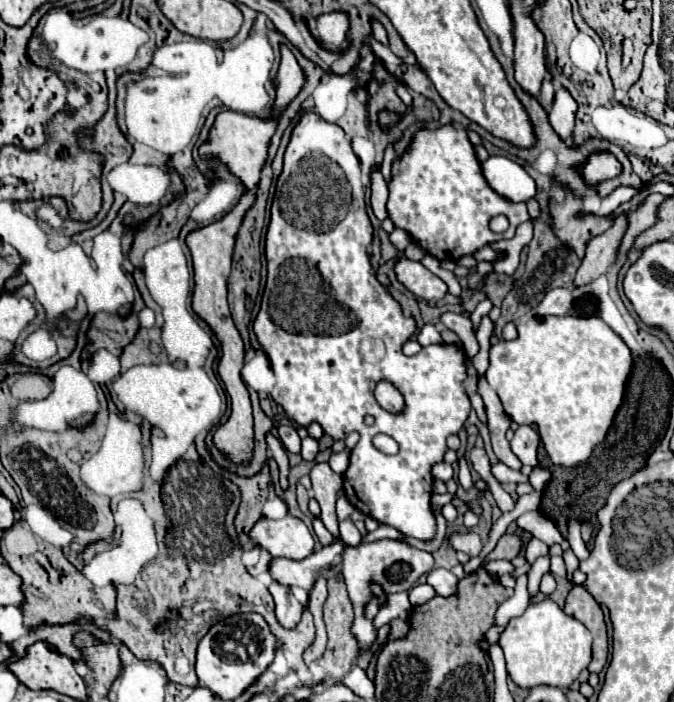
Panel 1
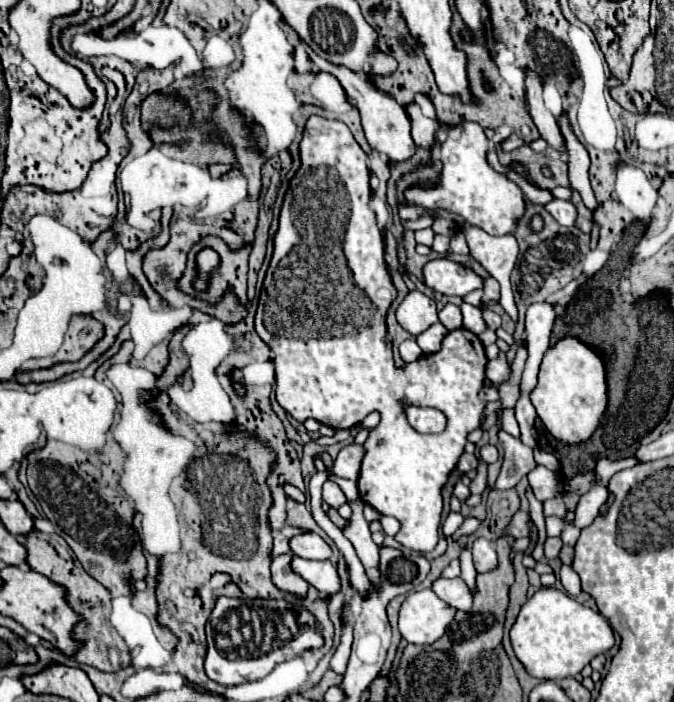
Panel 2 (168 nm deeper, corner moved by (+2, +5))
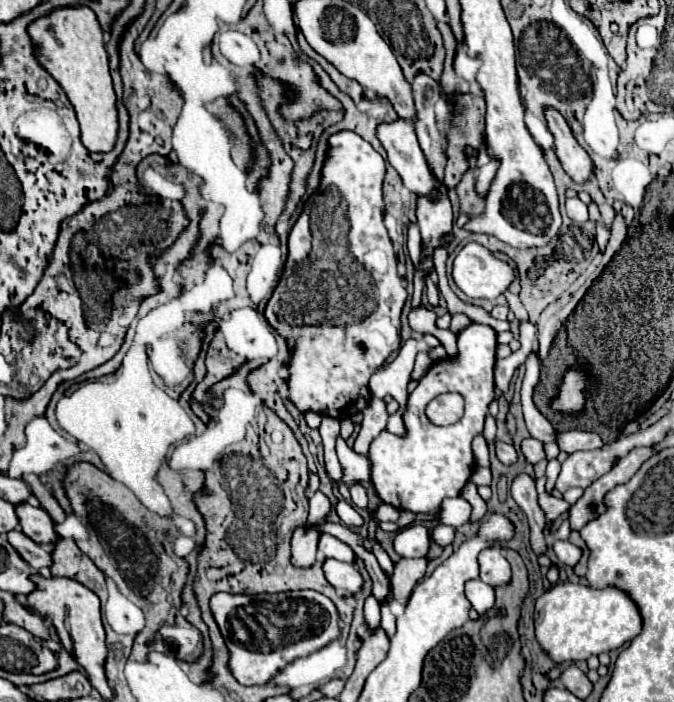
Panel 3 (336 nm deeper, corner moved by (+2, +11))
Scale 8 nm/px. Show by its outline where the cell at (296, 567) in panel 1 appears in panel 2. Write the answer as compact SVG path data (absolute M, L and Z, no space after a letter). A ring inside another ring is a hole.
M294 558L292 566L298 570L298 574L302 574L302 578L306 578L308 584L312 584L322 594L322 598L340 592L340 576L336 564Z

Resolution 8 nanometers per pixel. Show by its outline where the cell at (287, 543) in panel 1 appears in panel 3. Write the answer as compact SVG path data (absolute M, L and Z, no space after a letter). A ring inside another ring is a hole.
M322 534L318 538L318 552L322 552L326 558L336 558L340 562L352 562L354 560L352 548L348 548L344 542L340 542L338 538L334 538L330 534Z

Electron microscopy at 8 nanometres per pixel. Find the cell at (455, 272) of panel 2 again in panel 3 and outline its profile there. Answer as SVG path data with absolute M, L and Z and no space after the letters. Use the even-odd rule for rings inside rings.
M466 244L454 258L452 264L452 280L456 282L456 286L470 298L496 298L498 294L502 294L510 282L514 280L514 268L498 258L494 258L484 246L480 244Z

